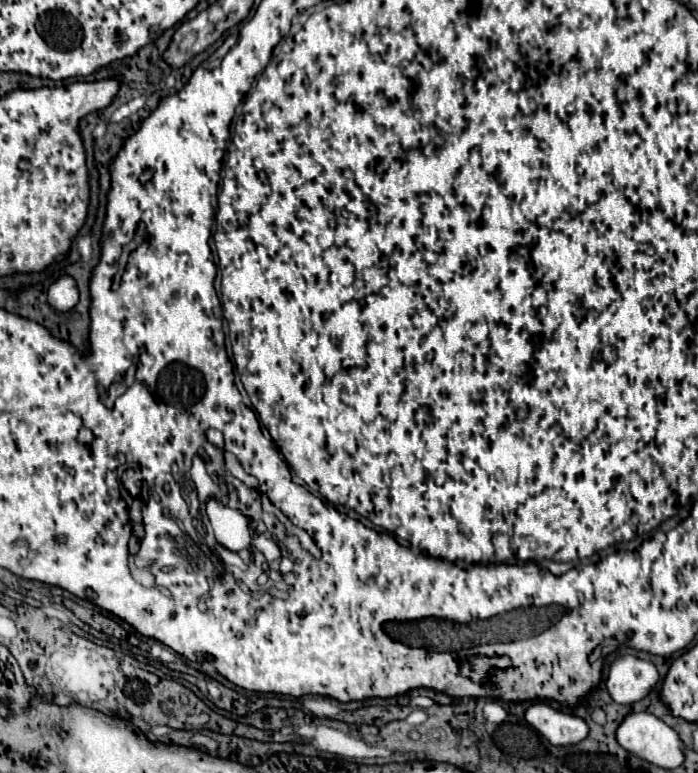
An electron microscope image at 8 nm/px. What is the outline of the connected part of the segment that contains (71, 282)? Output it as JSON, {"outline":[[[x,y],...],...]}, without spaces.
{"outline":[[[61,275],[57,281],[49,285],[47,297],[49,297],[49,305],[55,307],[57,311],[69,311],[79,299],[75,279],[71,275]]]}

